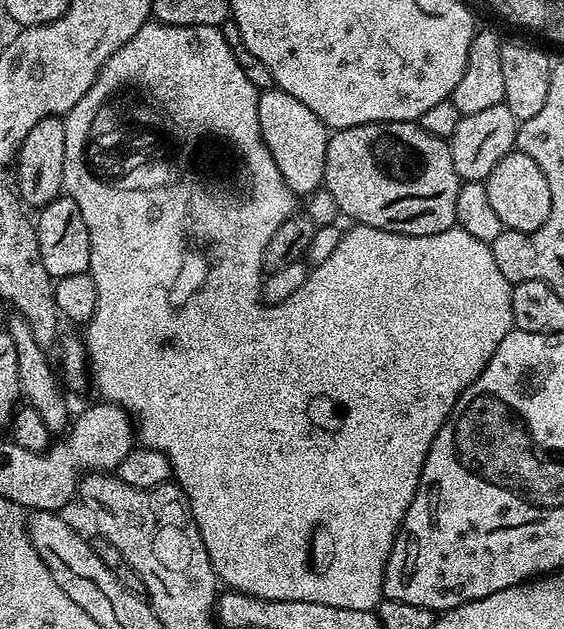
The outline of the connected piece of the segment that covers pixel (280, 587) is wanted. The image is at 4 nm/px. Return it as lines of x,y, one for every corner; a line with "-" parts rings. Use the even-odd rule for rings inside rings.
150,20
140,28
140,32
136,32
136,36
132,36
132,40
128,40
128,44
121,46
102,65
102,70
98,74
98,79
92,84
92,88
88,88
88,92
84,92
84,96
80,96
80,100
76,100
74,107
62,118
62,123
64,124
64,176
62,177
62,185
65,193
69,197
74,198
76,204
80,204
80,216
84,216
84,224
88,224
88,236
90,237
90,269
88,273
93,276
98,285
96,312
84,326
84,330
86,330
84,341
88,355
88,370
92,375
92,386
95,386
102,393
99,395
105,401
117,406
123,406
136,419
136,434
140,439
141,445
148,446
151,450
159,450
170,461
173,481
181,486
186,494
186,498
190,502
190,511
196,520
196,528
204,540
204,548
208,548
208,556
212,560
212,568
227,587
239,590
242,594
251,594
264,600
308,600
316,604
328,604
332,608
377,611
384,598
382,585
386,579
386,562
390,559
390,553
394,547
394,539
399,537
400,531
403,529
408,508
412,504
414,497
418,494
418,485
422,479
424,460
432,448
432,440
436,440
440,428
446,422
450,411
457,404
458,397
478,379
480,372
486,367
500,342
508,336
510,330
515,329
515,324
512,320
512,283
506,279
504,272
500,272
500,268
496,268
496,256
492,256
489,245
486,245
485,248
480,248
478,252
472,252
462,264
458,264
458,260
454,264
452,228
444,232
436,232
432,236
408,236
407,234
393,234
392,232
384,232
380,228
354,224
349,227
351,230
347,229
343,233
340,244
336,244
335,250
332,251
332,256
328,256
328,260
324,260
324,264
313,267
307,273
304,284
300,284
300,288
296,288
296,292
292,292
292,296
288,296
288,300
284,300
279,306
267,304
262,297
262,283
264,281
262,257
264,256
264,248
268,248
268,240
272,240
272,232
276,232
276,228
280,228
280,224
284,224
284,220
288,220
290,215
295,213
296,206
294,206
294,202
296,202
296,196
288,188
284,176
280,176
280,168
276,168
276,160
272,160
272,156
262,139
260,116
258,115
259,93
259,90
252,84
252,80
248,80
248,76
244,76
244,68
240,68
240,64
236,60
232,48
228,48
228,44
224,40
219,27
163,26
157,20
-
130,85
139,86
140,89
147,90
152,96
151,99
156,100
156,102
166,102
166,106
169,107
166,114
176,116
181,123
195,125
196,128
213,130
215,133
233,137
233,142
237,143
237,146
243,150
243,154
246,157
246,164
249,166
250,171
251,191
248,192
247,196
244,196
242,202
233,199
230,194
201,190
197,187
191,187
187,183
175,186
167,181
163,186
150,186
152,171
149,168
142,168
139,174
130,174
130,178
126,178
126,182
117,182
114,186
102,186
102,182
94,182
94,178
90,178
90,174
86,174
88,155
82,151
82,138
86,138
86,126
90,126
90,118
94,118
94,110
98,110
98,102
103,102
106,98
113,99
117,95
114,94
117,90
122,90
125,86

